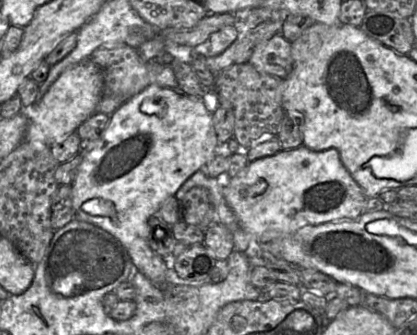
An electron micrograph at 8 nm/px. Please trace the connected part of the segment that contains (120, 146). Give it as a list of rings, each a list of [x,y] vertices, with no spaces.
[[[149,85],[121,104],[110,115],[109,123],[101,137],[97,141],[92,142],[87,148],[80,149],[79,151],[80,153],[83,150],[83,156],[76,176],[71,183],[74,219],[91,223],[112,234],[126,248],[137,270],[156,284],[164,284],[166,282],[167,262],[155,253],[148,244],[148,220],[152,215],[157,213],[160,206],[167,198],[175,196],[178,189],[191,175],[202,169],[217,153],[219,153],[219,145],[212,123],[212,116],[213,114],[208,110],[202,98],[187,96],[177,89]]]

